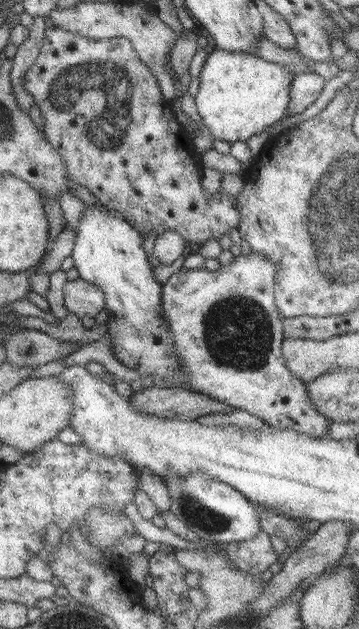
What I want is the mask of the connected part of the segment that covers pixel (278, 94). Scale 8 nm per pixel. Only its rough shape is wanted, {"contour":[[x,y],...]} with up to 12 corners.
{"contour":[[214,49],[197,110],[214,139],[247,142],[287,113],[295,74]]}

